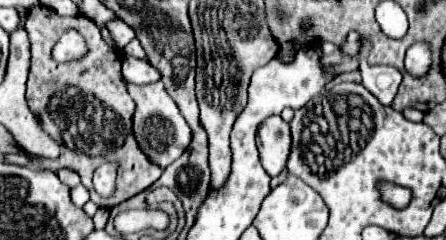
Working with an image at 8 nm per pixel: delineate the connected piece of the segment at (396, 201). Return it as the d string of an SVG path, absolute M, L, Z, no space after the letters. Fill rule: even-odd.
M380 185L380 193L382 193L384 201L388 201L390 205L396 205L396 207L406 207L410 201L410 191L406 187Z

